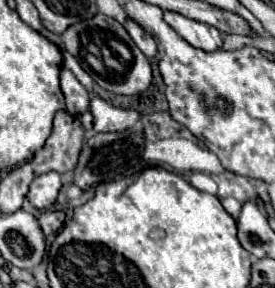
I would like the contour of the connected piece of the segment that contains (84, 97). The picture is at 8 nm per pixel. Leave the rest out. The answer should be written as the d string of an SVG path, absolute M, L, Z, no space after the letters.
M61 69L60 72L60 89L64 93L64 99L66 99L66 109L72 113L72 115L80 115L84 111L88 111L88 103L90 103L90 93L88 89L76 79L76 75L66 69Z

